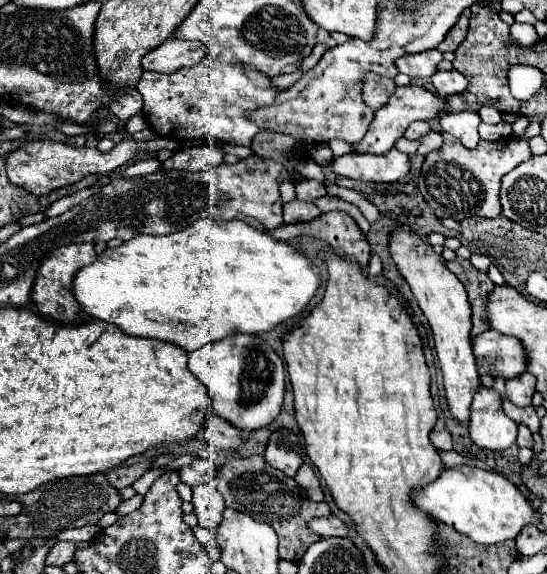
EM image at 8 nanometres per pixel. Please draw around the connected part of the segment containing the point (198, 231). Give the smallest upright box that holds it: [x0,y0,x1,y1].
[72,219,320,351]

